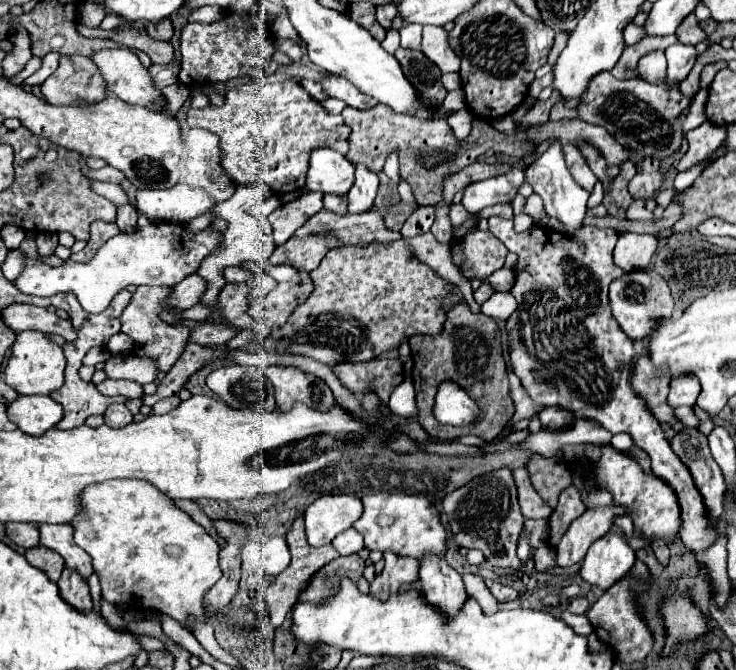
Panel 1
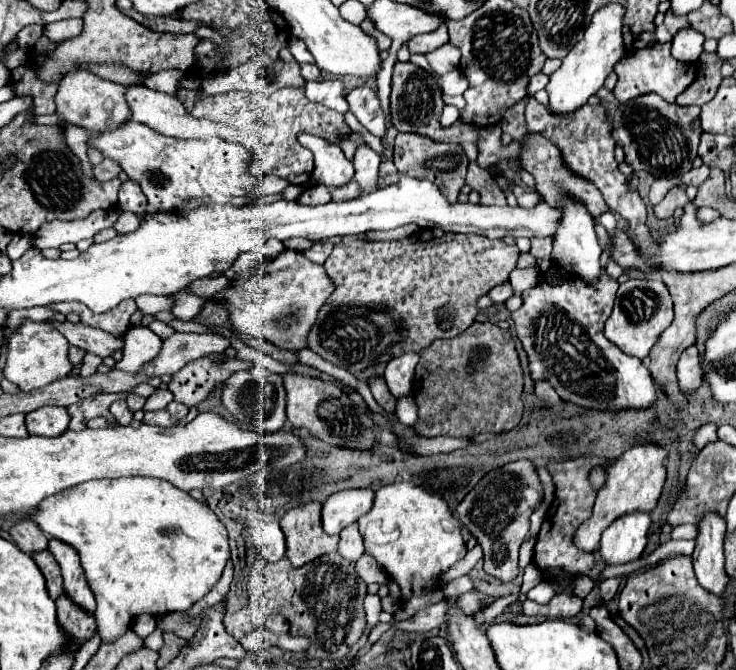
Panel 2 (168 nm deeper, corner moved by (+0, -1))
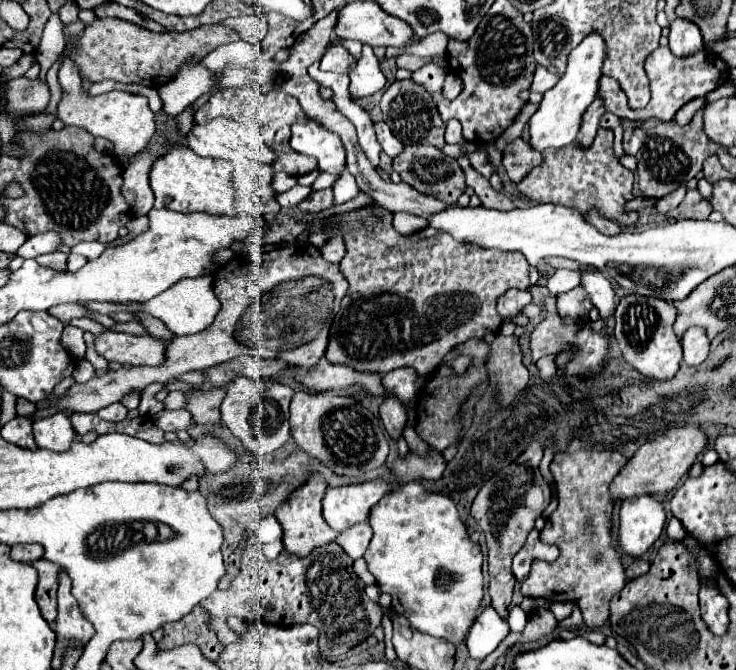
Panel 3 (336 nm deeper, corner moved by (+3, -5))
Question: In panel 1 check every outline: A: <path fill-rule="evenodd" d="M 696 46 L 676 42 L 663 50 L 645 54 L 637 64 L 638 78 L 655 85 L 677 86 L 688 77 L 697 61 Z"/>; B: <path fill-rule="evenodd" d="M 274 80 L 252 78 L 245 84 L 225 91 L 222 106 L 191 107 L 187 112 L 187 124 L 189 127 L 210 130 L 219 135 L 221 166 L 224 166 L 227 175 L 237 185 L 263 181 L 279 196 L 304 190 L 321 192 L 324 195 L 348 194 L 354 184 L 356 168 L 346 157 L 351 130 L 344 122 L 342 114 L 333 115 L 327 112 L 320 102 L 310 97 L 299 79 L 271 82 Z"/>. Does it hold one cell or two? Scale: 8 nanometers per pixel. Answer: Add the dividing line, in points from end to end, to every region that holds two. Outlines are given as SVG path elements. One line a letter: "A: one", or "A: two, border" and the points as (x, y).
A: two, border (664, 51), (667, 62), (665, 74), (668, 83)
B: two, border (345, 155), (334, 148), (315, 147), (309, 155), (304, 184), (305, 189)

